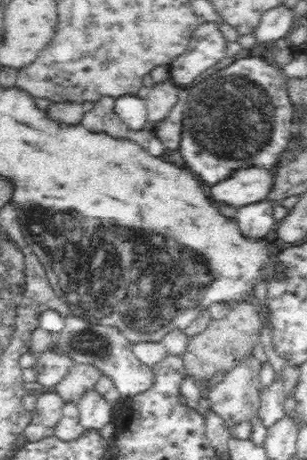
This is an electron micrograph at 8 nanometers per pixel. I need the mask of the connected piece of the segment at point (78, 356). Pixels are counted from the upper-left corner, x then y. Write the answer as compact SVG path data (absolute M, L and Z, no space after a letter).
M74 313L74 317L64 319L64 327L61 332L53 334L53 341L49 351L57 351L64 357L71 358L75 364L96 367L102 376L107 377L115 385L122 400L151 388L153 383L151 367L134 357L132 344L122 335L122 331L115 327L99 325Z

